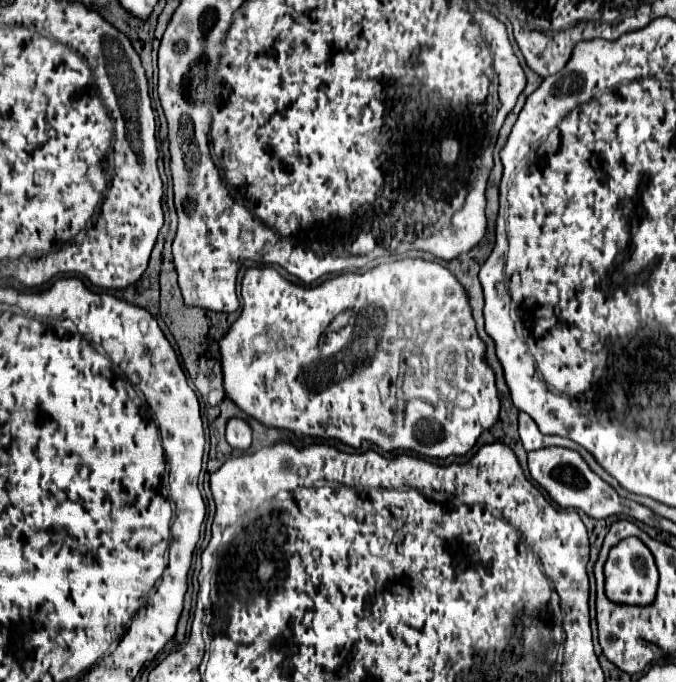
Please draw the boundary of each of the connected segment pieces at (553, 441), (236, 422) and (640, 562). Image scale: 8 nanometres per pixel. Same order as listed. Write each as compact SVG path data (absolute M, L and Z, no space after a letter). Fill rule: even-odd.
M520 414L520 438L528 452L548 448L548 446L562 446L562 448L572 448L572 450L578 448L576 442L570 442L570 440L564 440L558 436L544 436L538 430L538 426L534 426L534 422L528 414Z
M232 418L226 428L226 440L236 450L248 450L252 442L252 430L244 420Z
M624 538L618 542L604 564L604 592L606 596L616 602L616 604L626 604L626 606L650 606L656 598L656 588L658 588L658 570L654 564L654 558L650 550L638 540L638 538Z

